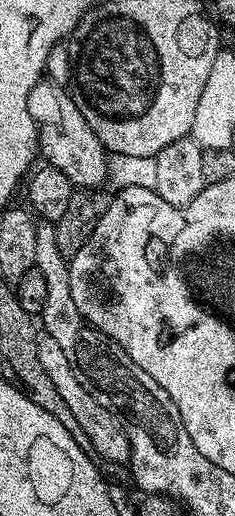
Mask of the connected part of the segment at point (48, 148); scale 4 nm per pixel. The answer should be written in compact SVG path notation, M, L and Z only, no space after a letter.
M43 78L31 90L27 98L27 110L31 110L31 118L37 123L39 152L43 160L45 156L44 163L48 167L63 170L69 181L81 190L92 190L106 183L109 156L95 130L87 126L87 118L79 114L79 106L75 106L72 95L64 87Z

